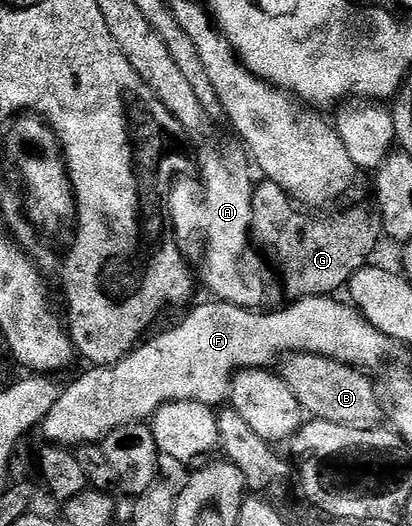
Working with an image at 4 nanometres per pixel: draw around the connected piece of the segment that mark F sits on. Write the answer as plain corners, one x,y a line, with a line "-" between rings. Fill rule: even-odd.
332,296
293,299
289,308
280,308
277,312
243,308
217,299
213,299
211,303
200,304
197,308
189,307
189,312
181,318
180,324
174,325
169,332
145,339
129,356
116,364
101,368
89,367
89,372
82,373
69,388
67,385
61,391
58,402
54,402
54,410
50,410
50,414
44,419
42,431
48,439
45,441
56,446
100,444
114,430
125,428
128,424
151,421
163,404
196,400
199,404
209,406
223,405
231,397
232,377
236,373
245,368
271,369
281,358
291,356
294,352
322,354
354,368
373,370
394,349
392,339
372,326
351,303
339,304

